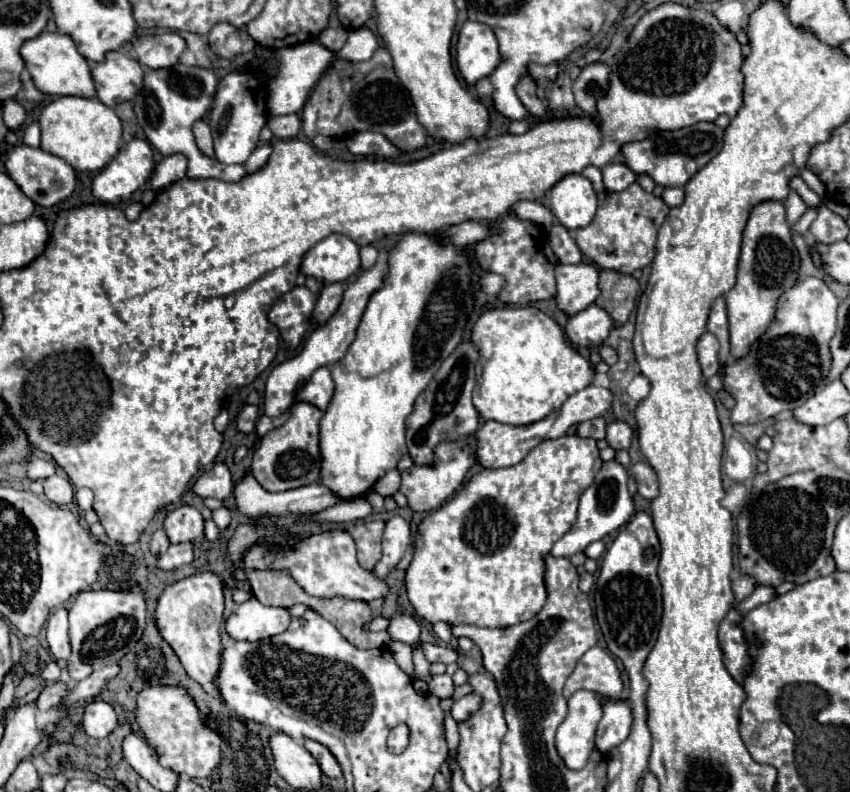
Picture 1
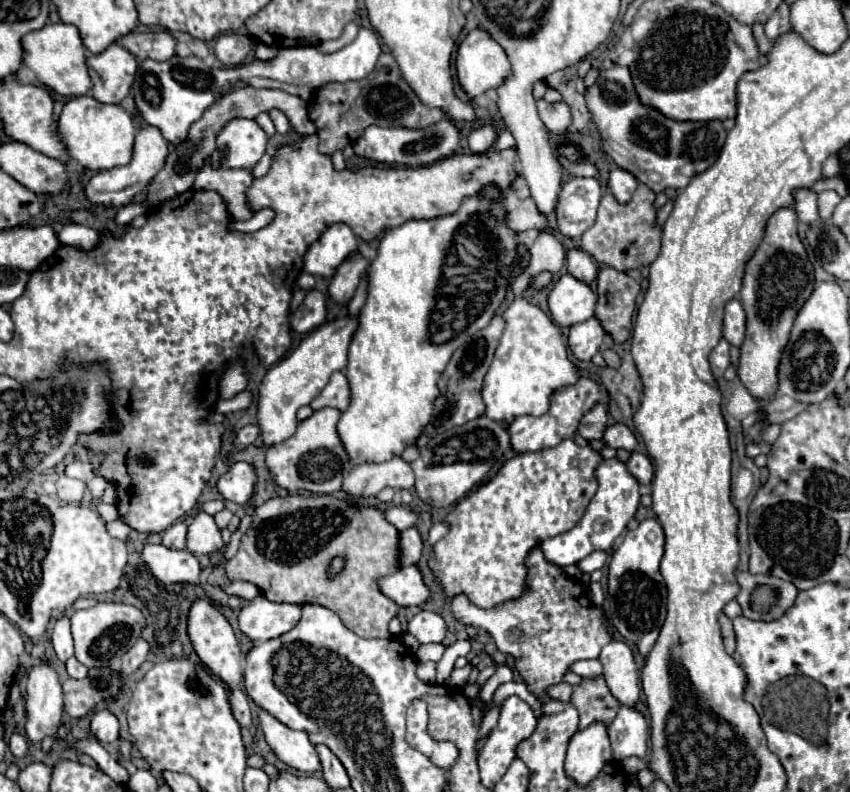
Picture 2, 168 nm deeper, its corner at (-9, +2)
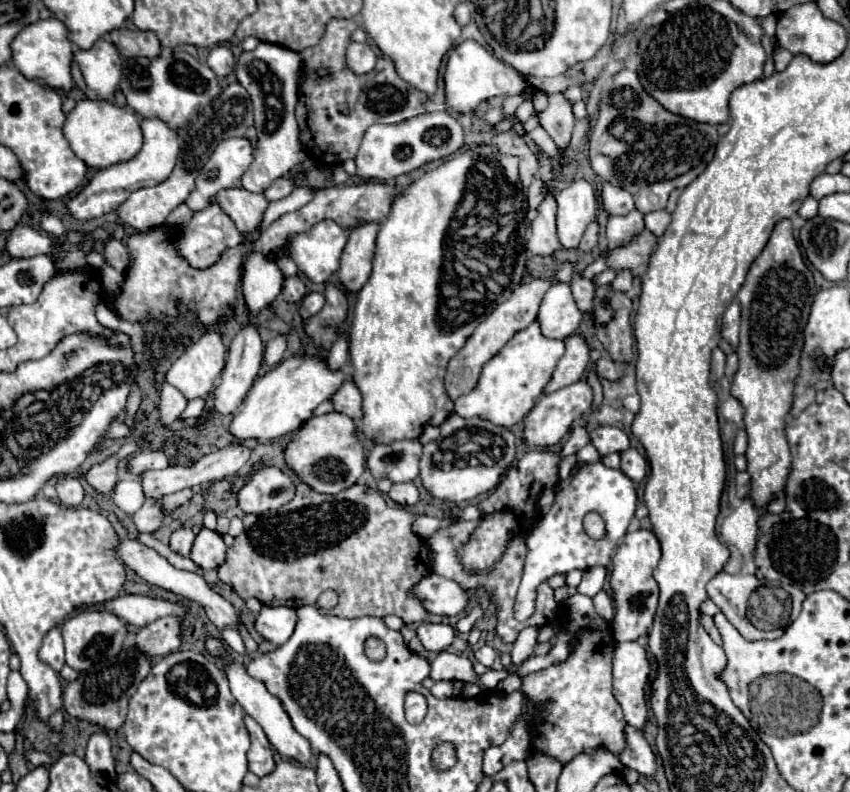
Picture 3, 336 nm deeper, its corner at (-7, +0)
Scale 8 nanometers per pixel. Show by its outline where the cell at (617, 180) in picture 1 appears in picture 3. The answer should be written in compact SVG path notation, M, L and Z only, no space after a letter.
M610 183L602 185L602 203L608 215L628 215L634 209L632 195L626 189Z

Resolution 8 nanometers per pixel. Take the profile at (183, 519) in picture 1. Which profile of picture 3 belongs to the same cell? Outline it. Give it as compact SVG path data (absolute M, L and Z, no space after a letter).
M204 527L196 535L190 557L204 571L218 569L226 561L226 545L224 545L222 537L216 531L210 531L210 529Z

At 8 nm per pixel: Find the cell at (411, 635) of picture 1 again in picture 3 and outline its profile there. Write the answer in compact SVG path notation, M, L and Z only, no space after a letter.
M422 623L416 633L422 645L428 651L436 651L436 653L448 649L456 637L456 629L444 623Z

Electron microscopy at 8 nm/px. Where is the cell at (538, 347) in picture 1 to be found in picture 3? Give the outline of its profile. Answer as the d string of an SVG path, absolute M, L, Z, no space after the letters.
M538 321L530 323L524 331L518 331L484 367L476 387L454 401L454 413L472 419L482 417L500 427L512 427L520 423L526 413L536 405L542 389L550 381L558 359L564 355L564 341L548 339L540 333Z

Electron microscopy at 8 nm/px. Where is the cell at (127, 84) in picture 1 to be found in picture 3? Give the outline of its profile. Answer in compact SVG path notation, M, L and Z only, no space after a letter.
M106 37L98 39L92 49L78 49L74 53L74 63L82 73L82 81L86 83L84 91L88 99L104 99L112 101L114 91L118 89L122 77L122 59L112 41Z

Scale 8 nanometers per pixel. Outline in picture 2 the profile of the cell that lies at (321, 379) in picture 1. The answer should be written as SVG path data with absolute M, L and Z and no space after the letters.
M336 371L330 377L328 385L320 391L320 395L316 395L316 399L312 399L310 403L312 409L334 407L338 411L344 411L348 405L350 405L350 389L348 389L348 381L342 371Z

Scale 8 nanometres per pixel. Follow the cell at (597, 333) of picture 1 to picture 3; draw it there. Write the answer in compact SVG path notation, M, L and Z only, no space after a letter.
M574 335L574 337L568 337L564 343L566 343L566 353L558 361L558 365L552 373L552 379L546 385L546 389L542 391L542 395L554 393L566 385L580 381L586 371L586 365L590 361L590 347L586 345L586 341L578 335Z

